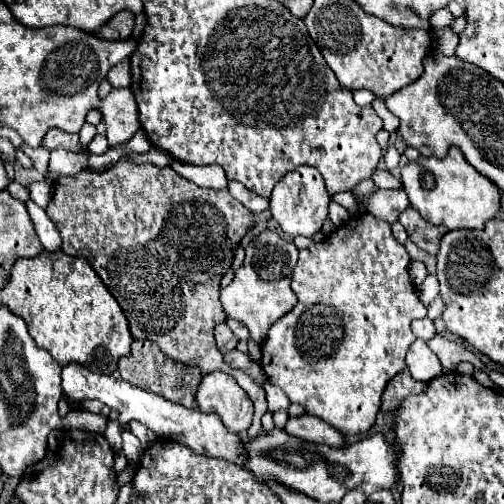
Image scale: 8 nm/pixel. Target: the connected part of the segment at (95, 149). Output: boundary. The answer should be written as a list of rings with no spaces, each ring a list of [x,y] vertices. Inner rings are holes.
[[[95,134],[95,138],[93,138],[85,148],[87,148],[87,152],[89,152],[89,154],[103,154],[103,152],[107,152],[109,142],[107,142],[107,138],[105,138],[105,136]]]

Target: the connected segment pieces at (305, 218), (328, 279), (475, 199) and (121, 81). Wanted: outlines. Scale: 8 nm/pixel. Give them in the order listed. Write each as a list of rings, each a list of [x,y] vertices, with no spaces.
[[[303,166],[303,168],[297,168],[297,170],[285,174],[277,182],[277,186],[273,188],[273,194],[269,198],[269,202],[271,202],[269,210],[285,234],[289,234],[291,238],[295,238],[295,236],[309,236],[311,238],[321,230],[323,222],[327,220],[329,200],[331,198],[325,190],[321,174],[311,166]]]
[[[369,212],[351,218],[347,224],[343,224],[341,228],[337,228],[331,236],[327,236],[323,242],[319,242],[319,244],[315,244],[311,248],[299,250],[299,260],[297,260],[297,266],[293,268],[293,278],[291,278],[291,290],[297,294],[299,302],[297,302],[297,306],[291,312],[287,312],[283,318],[279,318],[269,328],[267,340],[261,346],[261,352],[263,352],[261,366],[263,366],[269,382],[277,384],[287,394],[287,398],[291,402],[301,404],[307,414],[319,416],[321,420],[325,420],[327,424],[331,424],[335,430],[339,430],[345,436],[365,434],[375,424],[375,416],[377,416],[379,406],[381,406],[381,394],[383,394],[387,382],[405,368],[405,354],[407,354],[409,346],[415,340],[415,334],[411,332],[409,324],[415,318],[425,318],[427,316],[427,308],[421,304],[421,300],[417,296],[417,288],[413,286],[413,282],[409,278],[409,264],[411,264],[409,252],[405,250],[403,244],[399,244],[391,236],[391,226],[387,222],[381,222],[381,220],[373,218]]]
[[[453,146],[443,160],[421,156],[419,160],[409,162],[401,168],[401,182],[411,206],[429,224],[445,226],[447,230],[483,230],[485,222],[501,210],[501,190],[473,168],[457,146]]]
[[[123,60],[119,62],[109,74],[107,74],[107,80],[113,88],[125,88],[129,86],[129,78],[131,78],[131,68],[129,68],[129,60]]]

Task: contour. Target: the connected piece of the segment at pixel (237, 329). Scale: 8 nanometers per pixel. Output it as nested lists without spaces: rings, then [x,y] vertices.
[[[227,318],[227,320],[225,320],[225,324],[231,328],[231,332],[233,332],[233,334],[235,334],[239,340],[243,340],[243,342],[249,342],[251,334],[249,334],[247,326],[243,326],[241,322],[237,322],[237,320],[233,320],[233,318]]]

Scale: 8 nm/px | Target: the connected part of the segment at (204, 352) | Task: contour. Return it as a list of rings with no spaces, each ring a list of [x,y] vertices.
[[[127,158],[103,172],[81,170],[75,176],[59,176],[53,190],[45,212],[61,234],[61,250],[67,256],[89,258],[89,264],[125,312],[131,336],[155,342],[167,358],[195,366],[203,374],[221,370],[235,376],[237,370],[225,364],[215,344],[213,328],[227,318],[219,302],[219,280],[229,270],[239,242],[251,230],[253,212],[227,190],[201,188],[177,172],[159,172],[151,164],[133,164]]]

